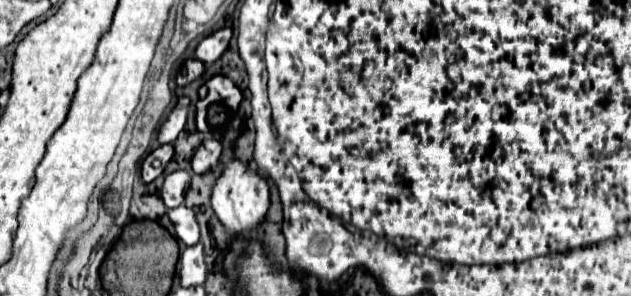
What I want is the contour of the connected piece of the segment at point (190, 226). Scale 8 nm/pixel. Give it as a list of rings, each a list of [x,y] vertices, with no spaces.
[[[179,205],[177,209],[169,211],[169,219],[175,225],[177,237],[185,245],[195,245],[199,241],[199,223],[197,223],[197,217],[195,217],[193,209],[189,209],[185,205]]]

